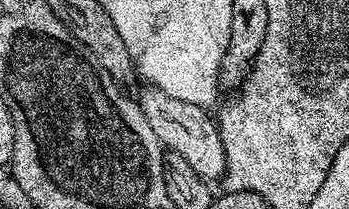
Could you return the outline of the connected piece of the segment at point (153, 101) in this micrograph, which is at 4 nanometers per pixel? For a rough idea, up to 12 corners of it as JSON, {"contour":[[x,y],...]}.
{"contour":[[144,88],[146,124],[165,151],[205,180],[223,179],[217,119],[198,104]]}

